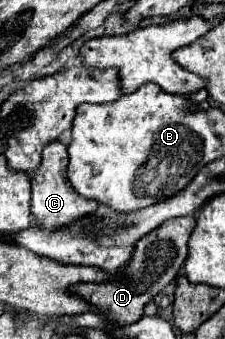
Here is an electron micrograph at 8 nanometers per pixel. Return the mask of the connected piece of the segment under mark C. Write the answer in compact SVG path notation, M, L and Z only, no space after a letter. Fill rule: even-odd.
M60 141L48 143L48 147L44 147L44 153L42 153L42 165L32 175L32 181L30 181L30 187L32 187L32 217L34 217L34 225L38 225L40 229L56 231L60 227L72 225L80 217L92 215L98 209L96 201L86 201L84 197L80 197L72 189L72 185L68 185L66 165L68 165L66 147Z

